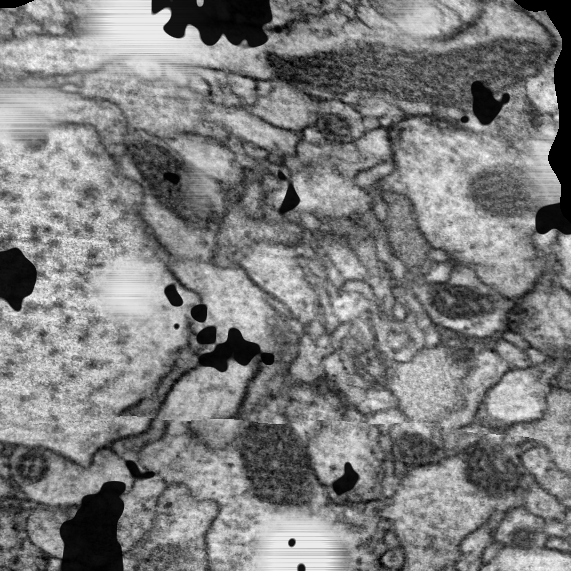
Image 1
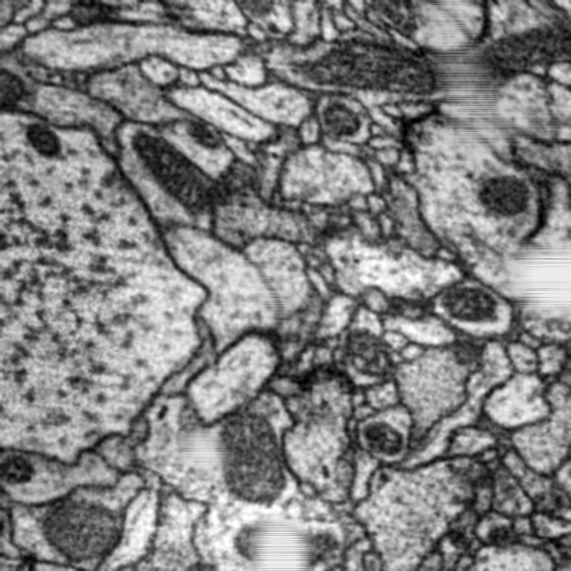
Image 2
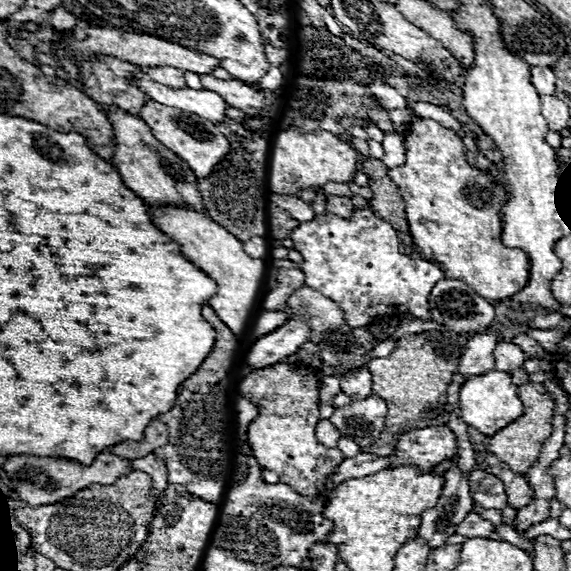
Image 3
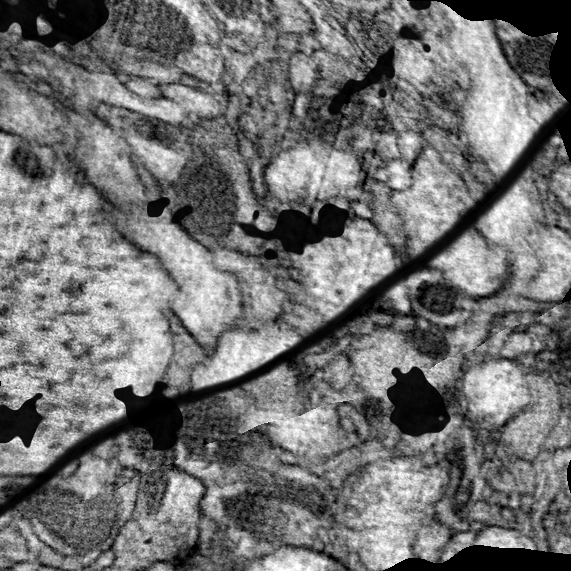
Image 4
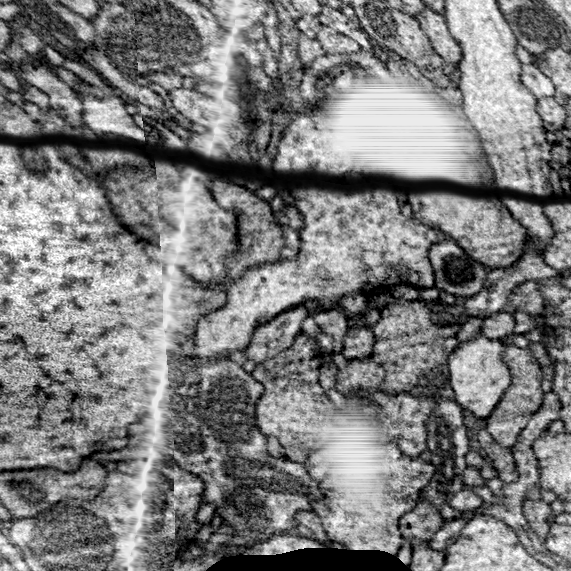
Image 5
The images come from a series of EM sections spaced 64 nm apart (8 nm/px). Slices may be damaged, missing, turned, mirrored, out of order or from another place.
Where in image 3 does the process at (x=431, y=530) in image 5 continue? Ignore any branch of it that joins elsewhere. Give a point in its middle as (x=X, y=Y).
(x=411, y=559)

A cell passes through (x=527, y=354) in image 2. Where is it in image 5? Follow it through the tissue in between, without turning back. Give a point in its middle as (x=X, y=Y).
(x=501, y=326)

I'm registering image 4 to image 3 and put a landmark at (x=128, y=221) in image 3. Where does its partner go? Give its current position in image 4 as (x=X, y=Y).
(x=107, y=234)

